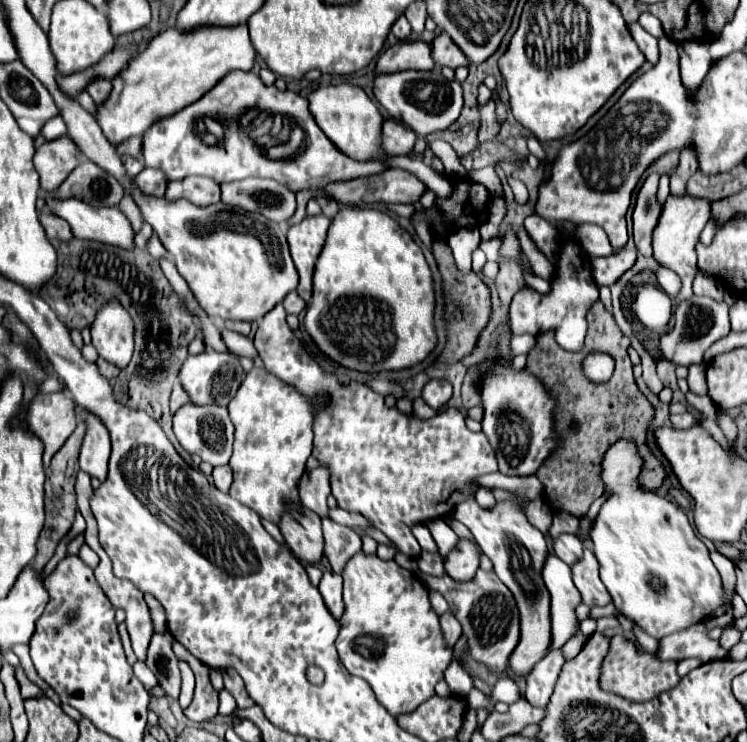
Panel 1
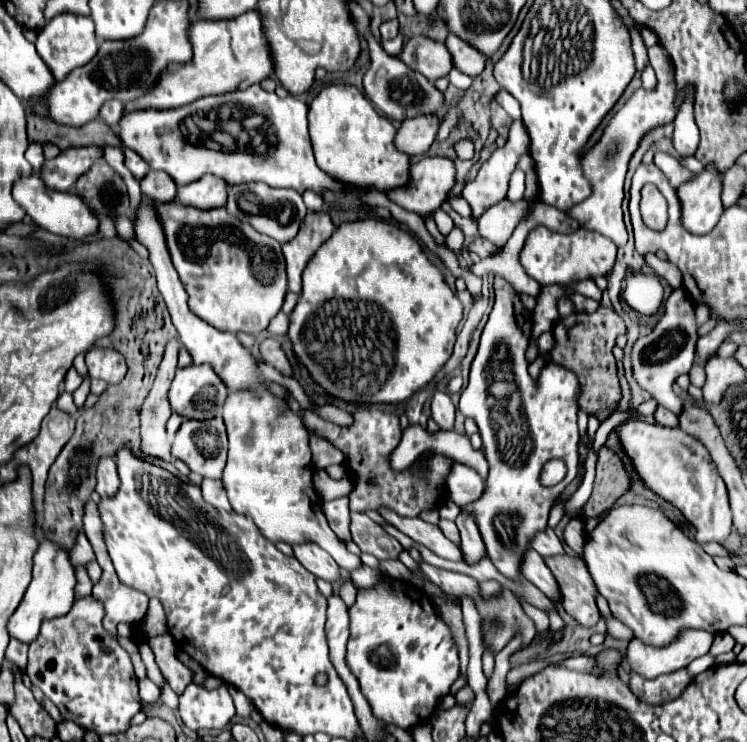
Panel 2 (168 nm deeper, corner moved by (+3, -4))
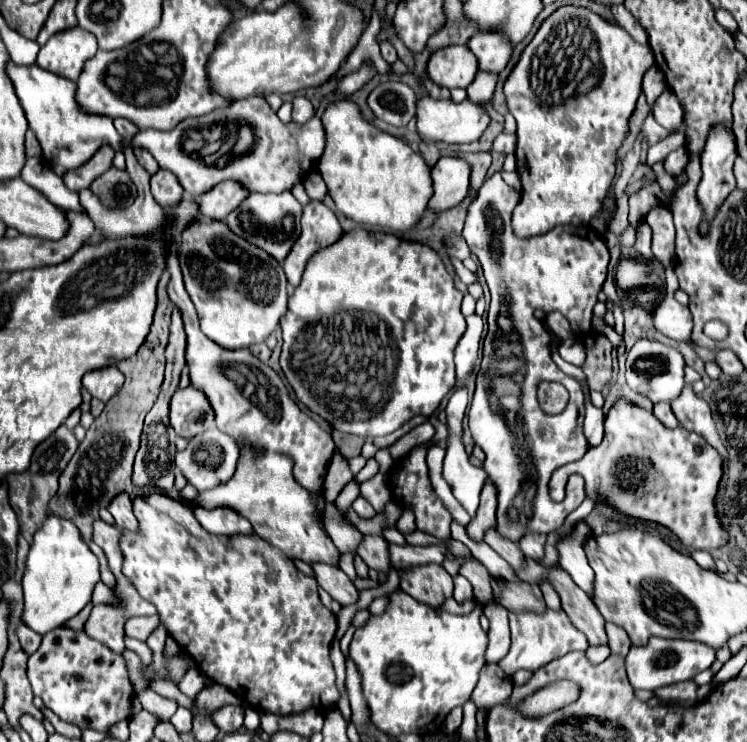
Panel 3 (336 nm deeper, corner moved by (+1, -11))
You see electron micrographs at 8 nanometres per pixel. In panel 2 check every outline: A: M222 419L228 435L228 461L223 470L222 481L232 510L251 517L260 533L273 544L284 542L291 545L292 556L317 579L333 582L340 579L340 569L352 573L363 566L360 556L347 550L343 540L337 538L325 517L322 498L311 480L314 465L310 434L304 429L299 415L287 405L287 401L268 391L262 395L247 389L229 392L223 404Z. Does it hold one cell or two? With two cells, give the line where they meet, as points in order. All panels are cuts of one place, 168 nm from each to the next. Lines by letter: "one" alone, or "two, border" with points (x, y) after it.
A: two, border (292, 546), (307, 540), (313, 541), (340, 568)

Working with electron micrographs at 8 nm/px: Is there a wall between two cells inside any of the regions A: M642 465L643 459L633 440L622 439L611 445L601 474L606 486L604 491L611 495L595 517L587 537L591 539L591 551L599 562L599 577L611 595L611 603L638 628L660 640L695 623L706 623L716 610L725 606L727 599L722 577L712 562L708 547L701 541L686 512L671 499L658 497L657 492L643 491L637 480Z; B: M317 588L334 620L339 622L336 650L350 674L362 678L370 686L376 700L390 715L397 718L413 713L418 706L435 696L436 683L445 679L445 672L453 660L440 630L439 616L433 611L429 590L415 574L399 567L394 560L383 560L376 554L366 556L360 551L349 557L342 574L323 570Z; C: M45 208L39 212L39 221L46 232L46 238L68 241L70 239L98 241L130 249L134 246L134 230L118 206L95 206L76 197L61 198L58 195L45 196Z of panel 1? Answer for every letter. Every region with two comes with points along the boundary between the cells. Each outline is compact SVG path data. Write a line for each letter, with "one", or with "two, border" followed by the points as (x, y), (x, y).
A: one
B: two, border (341, 574), (344, 612), (338, 621)
C: two, border (44, 208), (51, 214), (63, 219), (73, 237)

